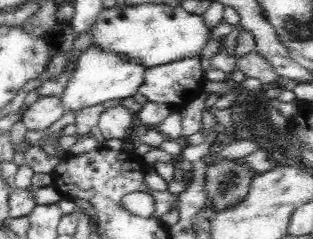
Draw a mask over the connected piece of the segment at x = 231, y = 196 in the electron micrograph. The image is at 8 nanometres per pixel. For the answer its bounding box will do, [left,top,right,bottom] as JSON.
[205,140,257,211]

